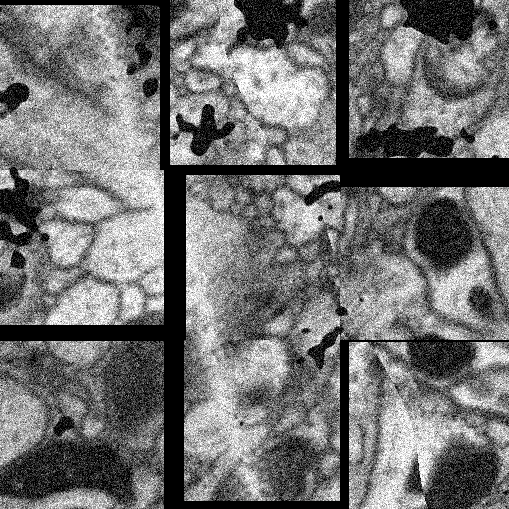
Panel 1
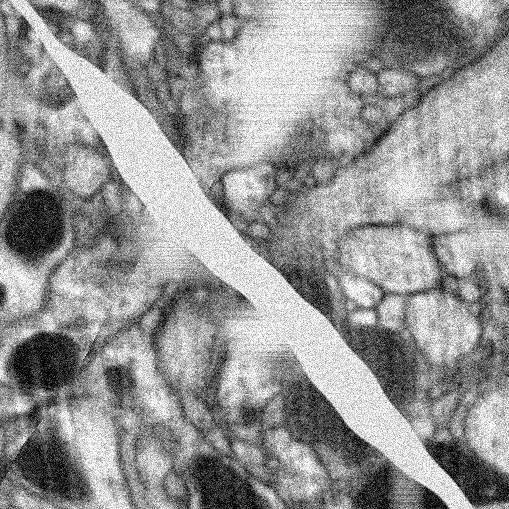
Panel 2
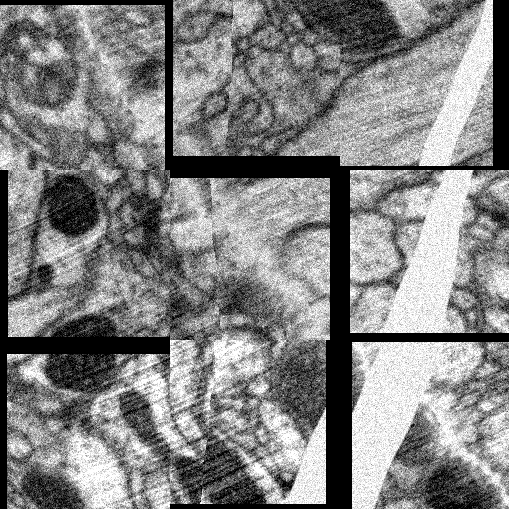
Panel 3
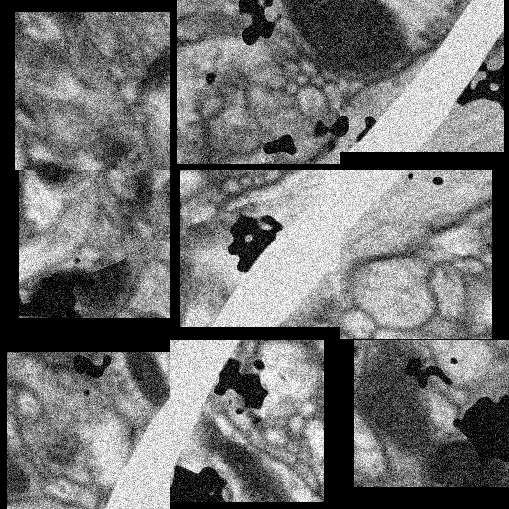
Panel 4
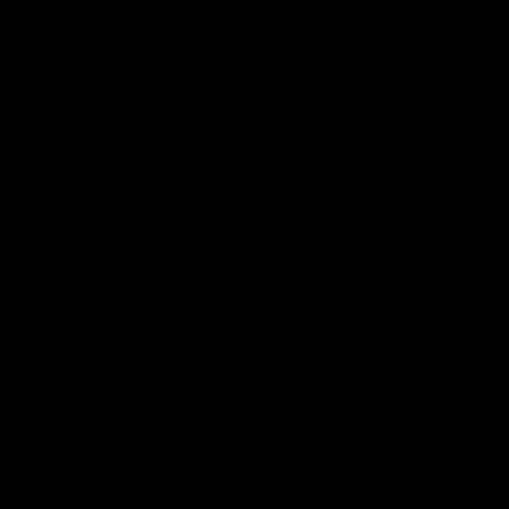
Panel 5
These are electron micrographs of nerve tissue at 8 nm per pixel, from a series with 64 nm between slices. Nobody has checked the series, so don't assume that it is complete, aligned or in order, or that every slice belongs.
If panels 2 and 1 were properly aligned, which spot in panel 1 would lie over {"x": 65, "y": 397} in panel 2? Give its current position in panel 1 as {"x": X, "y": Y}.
{"x": 440, "y": 412}

